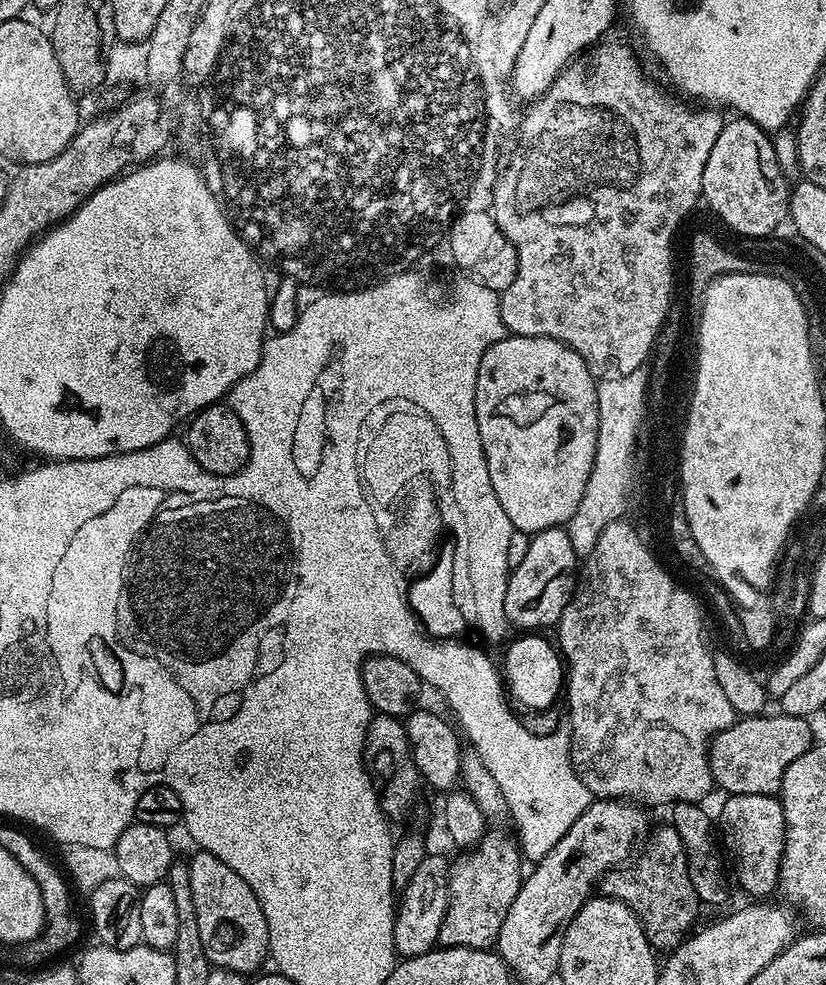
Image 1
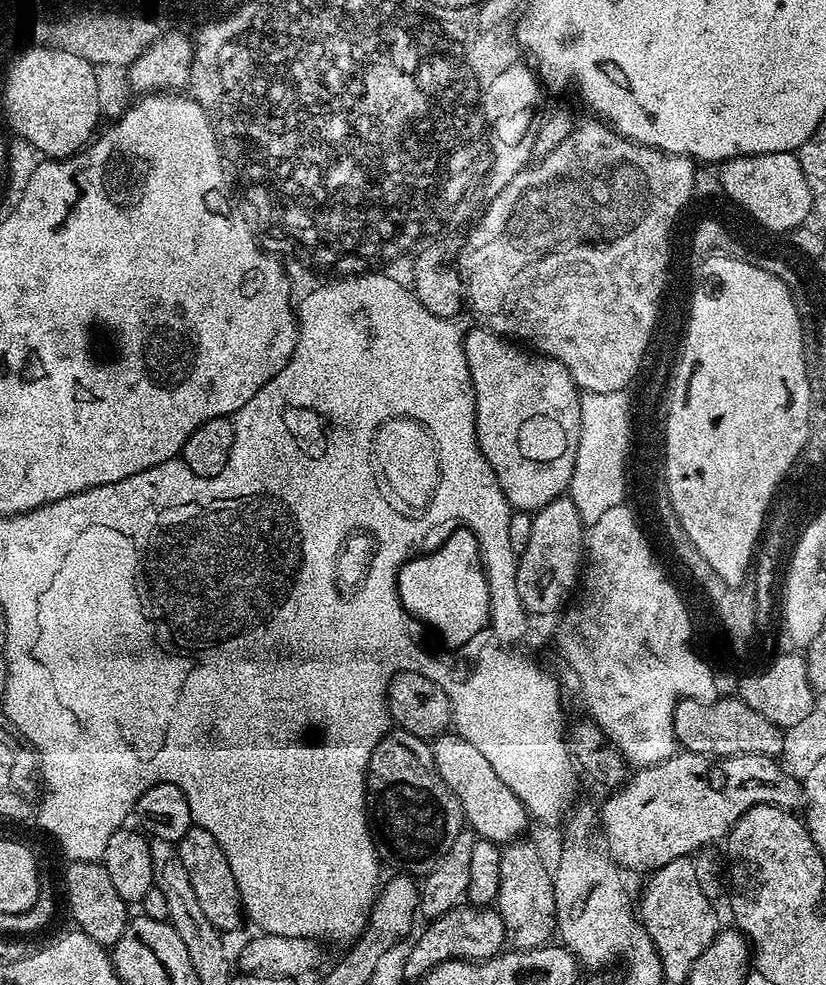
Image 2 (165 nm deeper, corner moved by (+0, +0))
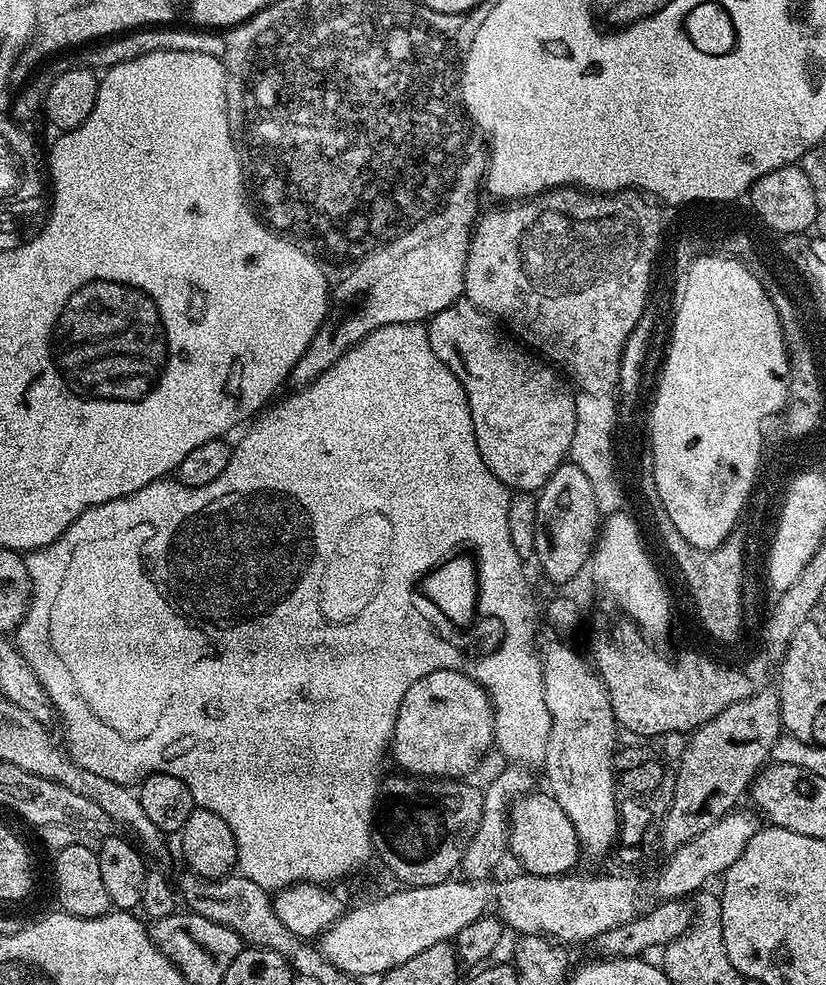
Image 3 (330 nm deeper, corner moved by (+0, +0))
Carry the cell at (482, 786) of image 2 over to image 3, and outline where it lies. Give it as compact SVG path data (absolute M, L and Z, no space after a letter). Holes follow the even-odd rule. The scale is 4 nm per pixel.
M533 790L527 796L517 796L511 801L506 816L510 825L508 846L511 855L521 864L523 871L530 876L563 876L582 860L580 839L574 830L566 810L547 791Z

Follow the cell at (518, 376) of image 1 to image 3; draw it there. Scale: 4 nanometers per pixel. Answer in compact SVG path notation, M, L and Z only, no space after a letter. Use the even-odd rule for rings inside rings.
M466 299L457 300L446 310L433 316L427 321L426 327L434 354L442 358L442 362L452 371L454 378L458 378L466 394L482 462L486 462L490 471L509 490L535 493L543 488L550 474L554 474L554 470L558 470L558 466L565 463L572 450L576 425L576 398L573 389L565 383L555 367L549 366L523 347L515 348L514 345L500 340L501 329L492 317Z

